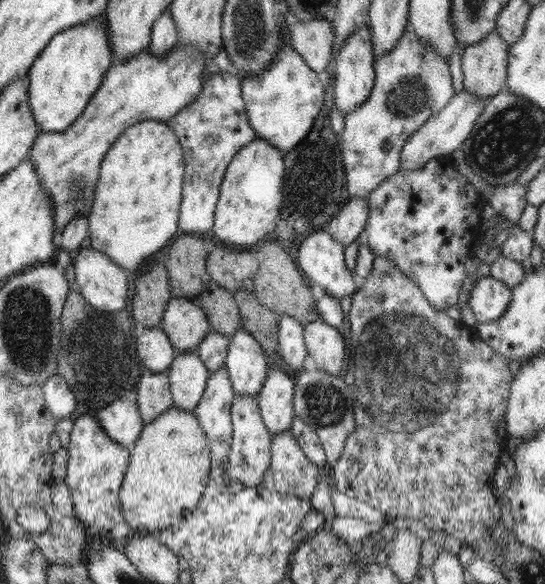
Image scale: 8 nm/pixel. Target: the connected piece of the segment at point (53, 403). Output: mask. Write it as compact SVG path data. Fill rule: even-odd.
M53 375L42 385L44 400L52 416L56 419L69 418L73 412L75 399L69 384L61 375Z

